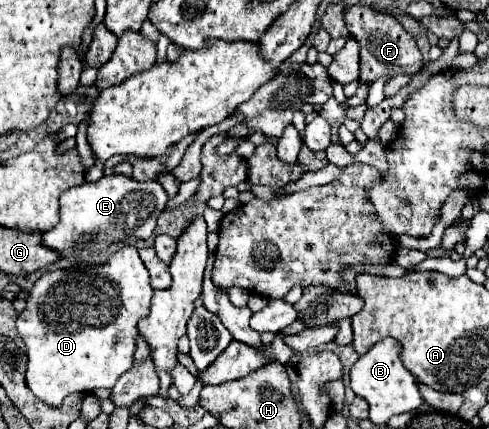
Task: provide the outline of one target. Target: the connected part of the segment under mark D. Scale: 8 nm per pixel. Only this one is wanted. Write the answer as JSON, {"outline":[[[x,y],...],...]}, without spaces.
{"outline":[[[122,244],[108,256],[104,264],[52,270],[42,274],[26,298],[26,308],[18,314],[16,330],[24,338],[28,368],[26,384],[48,406],[60,406],[64,398],[76,392],[88,392],[98,388],[112,388],[116,380],[132,366],[136,348],[136,324],[148,314],[152,286],[148,270],[144,268],[138,248]]]}

